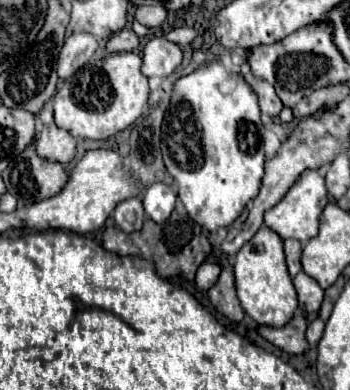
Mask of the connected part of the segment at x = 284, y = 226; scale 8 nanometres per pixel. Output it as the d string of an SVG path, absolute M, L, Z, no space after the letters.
M305 170L297 178L297 182L289 188L289 192L281 198L281 202L265 212L265 224L273 232L277 232L283 240L285 238L295 238L301 244L305 244L307 240L311 240L311 236L315 236L317 226L319 226L319 214L323 212L327 202L329 202L329 198L327 198L327 188L325 188L323 174L319 170Z

